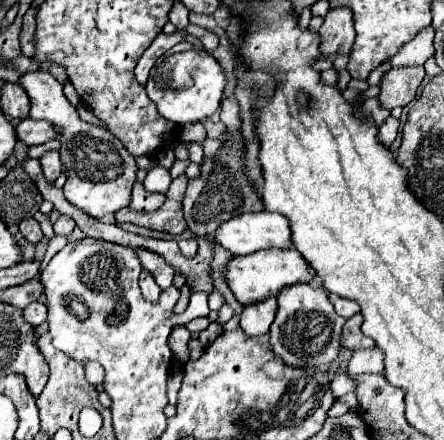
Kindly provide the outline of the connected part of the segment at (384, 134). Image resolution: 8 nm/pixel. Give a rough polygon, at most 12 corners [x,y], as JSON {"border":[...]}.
{"border":[[388,117],[380,125],[384,145],[396,139],[398,119]]}

